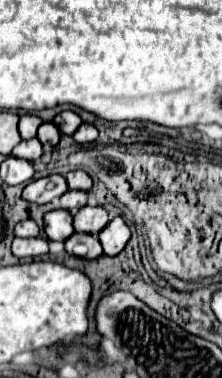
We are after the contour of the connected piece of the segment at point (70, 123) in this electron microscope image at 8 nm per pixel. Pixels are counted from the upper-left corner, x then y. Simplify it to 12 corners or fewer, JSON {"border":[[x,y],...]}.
{"border":[[75,111],[53,119],[61,133],[73,135],[83,121]]}

